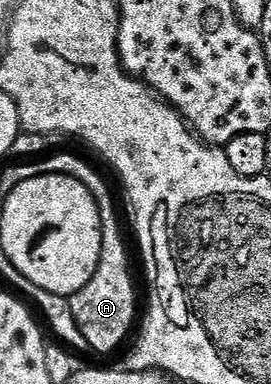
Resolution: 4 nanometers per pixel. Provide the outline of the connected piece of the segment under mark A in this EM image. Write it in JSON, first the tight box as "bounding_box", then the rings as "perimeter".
{"bounding_box":[69,227,138,355],"perimeter":[[[102,227],[102,248],[96,273],[84,289],[69,296],[72,317],[84,337],[87,348],[106,355],[114,351],[126,339],[134,323],[134,310],[138,307],[138,295],[134,292],[134,279],[130,276],[130,255],[126,252],[124,235],[114,235],[110,227]]]}

